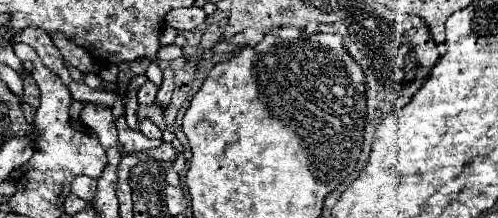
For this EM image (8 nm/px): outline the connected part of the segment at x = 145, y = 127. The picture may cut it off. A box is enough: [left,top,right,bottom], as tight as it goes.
[138,118,162,140]

